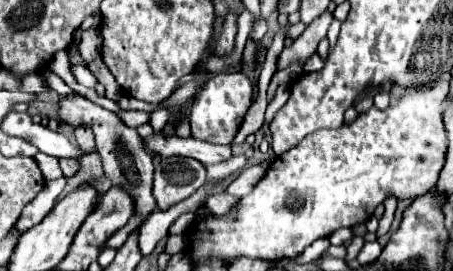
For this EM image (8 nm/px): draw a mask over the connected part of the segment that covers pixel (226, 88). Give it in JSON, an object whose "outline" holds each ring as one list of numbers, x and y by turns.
{"outline":[[242,72,216,74,202,86,200,98,196,98,192,106,192,114,190,114,192,136,214,144,232,144,232,138,240,128,250,104,252,104,252,82,248,80,246,74]]}

